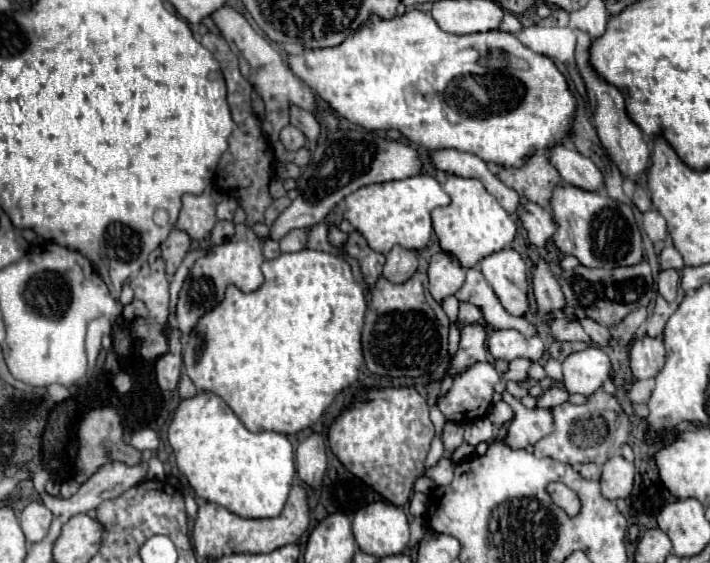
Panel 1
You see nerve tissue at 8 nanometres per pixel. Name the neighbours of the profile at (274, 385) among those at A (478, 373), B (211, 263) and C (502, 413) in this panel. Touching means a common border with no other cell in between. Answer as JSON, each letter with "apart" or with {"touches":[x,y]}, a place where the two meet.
{"A":"apart","B":{"touches":[224,297]},"C":"apart"}

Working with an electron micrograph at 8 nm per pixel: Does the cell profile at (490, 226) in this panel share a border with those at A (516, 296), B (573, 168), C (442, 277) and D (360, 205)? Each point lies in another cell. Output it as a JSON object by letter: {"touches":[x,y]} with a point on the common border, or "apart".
{"A":{"touches":[494,252]},"B":"apart","C":{"touches":[453,258]},"D":{"touches":[438,207]}}

